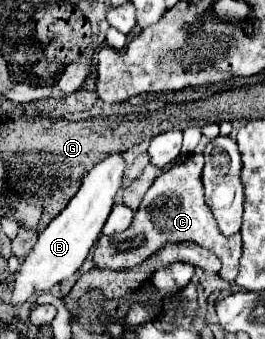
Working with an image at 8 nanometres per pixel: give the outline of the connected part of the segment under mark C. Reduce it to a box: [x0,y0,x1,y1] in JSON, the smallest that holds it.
[94,155,242,283]

